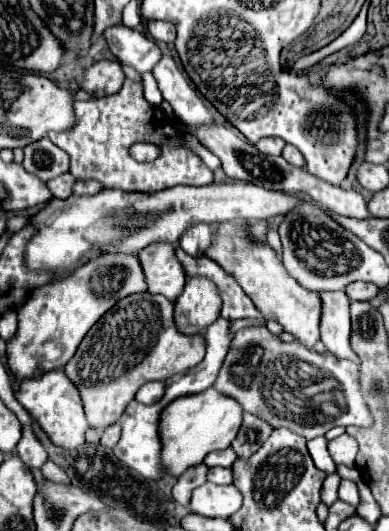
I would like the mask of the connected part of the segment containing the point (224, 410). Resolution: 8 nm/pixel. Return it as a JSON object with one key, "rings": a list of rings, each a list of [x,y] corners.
{"rings":[[[208,388],[200,394],[190,394],[176,398],[160,412],[158,434],[162,442],[160,460],[168,476],[178,478],[184,470],[198,466],[214,450],[224,450],[236,438],[242,422],[242,406],[224,394],[218,394],[214,388]]]}

